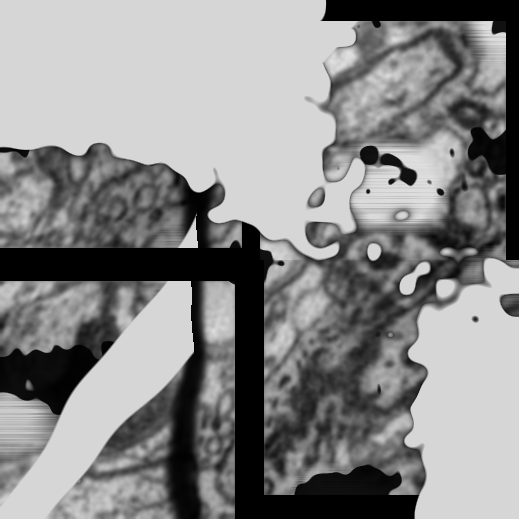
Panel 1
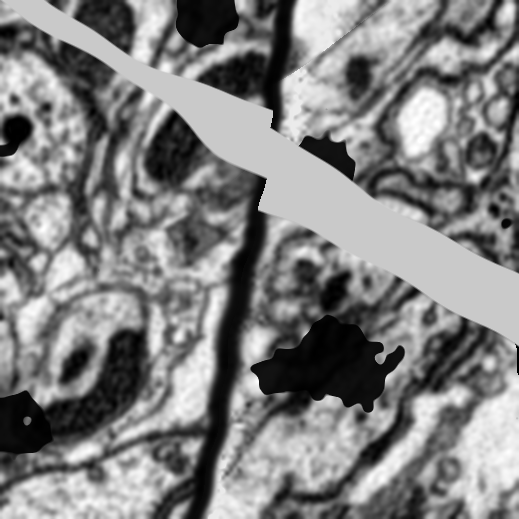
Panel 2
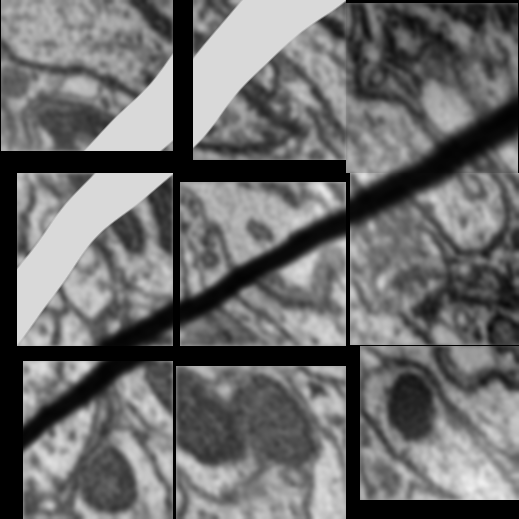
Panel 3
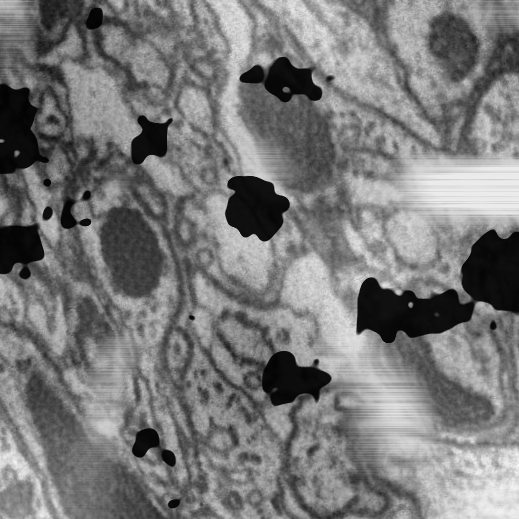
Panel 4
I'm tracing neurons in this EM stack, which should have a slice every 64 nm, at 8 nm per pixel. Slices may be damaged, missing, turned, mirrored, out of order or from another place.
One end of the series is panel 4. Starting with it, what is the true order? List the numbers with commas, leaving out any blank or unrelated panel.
4, 1, 2, 3

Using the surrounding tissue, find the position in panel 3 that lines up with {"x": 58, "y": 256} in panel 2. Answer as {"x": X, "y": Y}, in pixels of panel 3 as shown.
{"x": 78, "y": 308}

